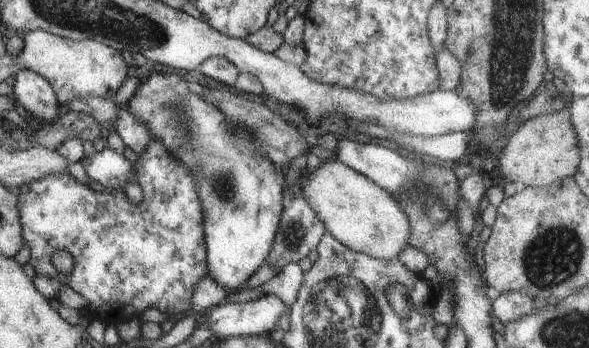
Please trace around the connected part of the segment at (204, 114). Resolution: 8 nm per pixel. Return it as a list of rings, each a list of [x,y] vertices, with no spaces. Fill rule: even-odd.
[[[151,73],[146,80],[143,80],[143,82],[137,85],[135,93],[124,105],[141,124],[147,126],[150,136],[155,136],[155,138],[171,152],[173,158],[177,158],[183,166],[187,166],[187,170],[191,172],[191,176],[193,176],[193,180],[195,180],[195,190],[197,190],[197,196],[199,196],[199,202],[201,202],[201,212],[203,212],[203,233],[205,234],[206,264],[209,278],[211,278],[217,286],[221,286],[223,290],[227,290],[227,296],[243,289],[245,280],[263,265],[263,260],[267,259],[267,254],[269,254],[271,244],[273,244],[273,238],[275,238],[275,232],[277,232],[277,226],[279,226],[279,218],[281,218],[283,209],[283,190],[279,187],[279,184],[277,184],[275,165],[266,157],[263,150],[259,148],[259,144],[257,144],[255,140],[251,140],[251,136],[249,136],[247,132],[243,132],[239,127],[235,128],[235,126],[231,126],[231,123],[235,123],[236,121],[230,119],[230,117],[224,113],[223,108],[215,108],[215,106],[211,106],[209,102],[201,100],[197,94],[189,92],[185,80],[181,80],[177,74]]]

